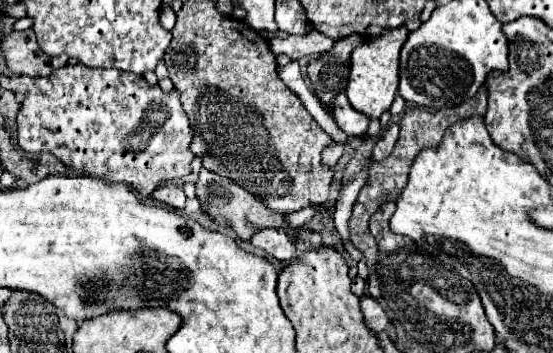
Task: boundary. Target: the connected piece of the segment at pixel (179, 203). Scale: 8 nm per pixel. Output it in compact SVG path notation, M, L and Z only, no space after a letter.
M165 184L165 186L157 188L153 192L153 198L171 206L171 208L177 208L177 210L185 208L185 200L187 200L187 196L179 184Z

